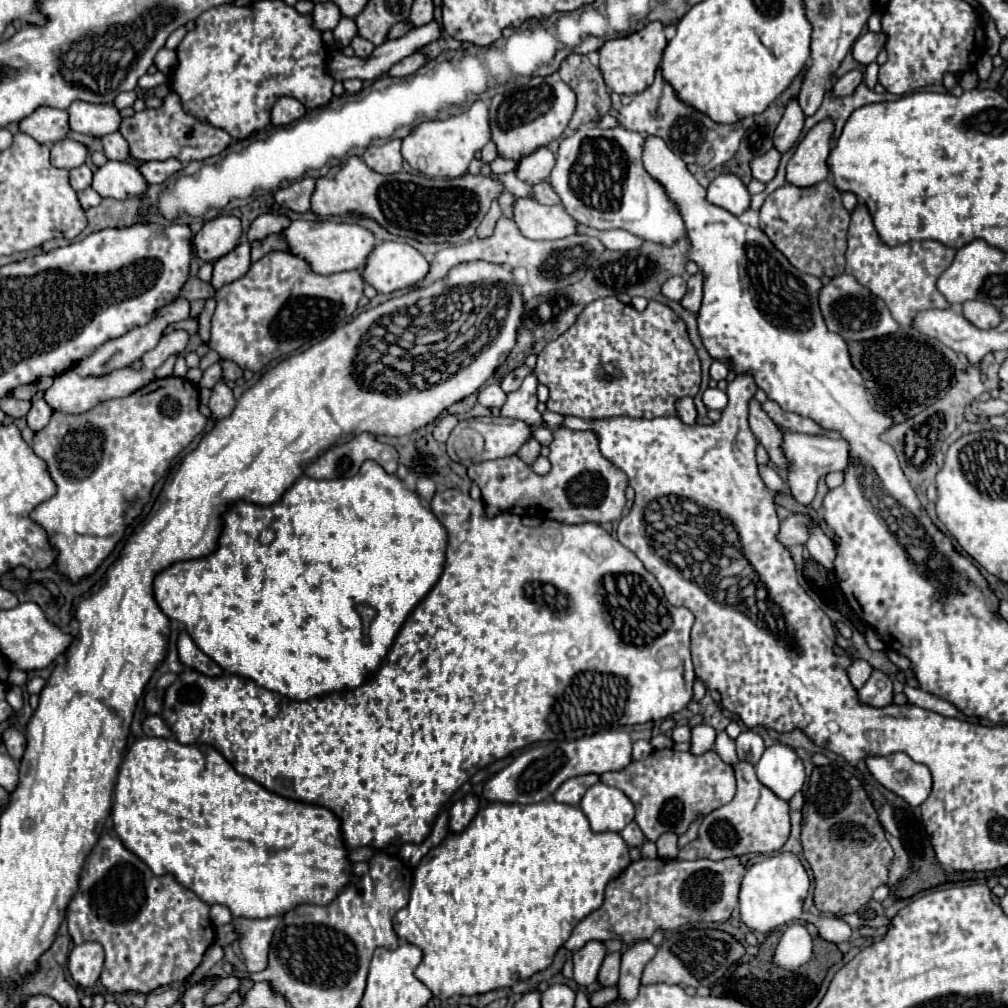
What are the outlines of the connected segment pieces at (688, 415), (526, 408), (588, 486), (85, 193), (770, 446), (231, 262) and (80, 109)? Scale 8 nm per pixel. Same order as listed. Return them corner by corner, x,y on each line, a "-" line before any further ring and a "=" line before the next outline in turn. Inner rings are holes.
681,397
681,399
677,399
677,401
675,401
675,409
677,409
677,415
679,415
679,419
681,419
683,423
687,423
687,425
693,425
693,423
695,423
697,411
695,411
695,405
693,405
693,399
691,399
691,397
=
527,375
523,379
523,385
509,393
507,403
501,409
503,417
511,417
511,419
521,419
525,423
541,423
541,413
537,411
537,377
535,375
=
557,427
549,449
551,471
547,475
537,475
521,459
483,461
469,467
469,477
479,485
489,517
513,513
519,517
529,515
563,523
603,525
619,521
627,503
625,489
629,485
629,477
601,455
595,431
573,432
567,427
=
87,187
87,189
79,191
77,195
79,195
79,201
81,201
83,209
89,209
89,207
95,207
95,205
101,203
101,195
93,187
=
751,399
749,401
749,425
757,441
767,449
769,459
785,469
785,457
781,451
781,433
777,425
769,419
769,415
761,409
761,403
=
241,243
231,253
227,253
225,257
215,261
211,283
215,289
221,289
223,285
233,283
239,277
243,277
249,271
249,267
251,267
251,245
=
73,101
67,111
71,129
91,137
103,137
107,133
115,133
119,131
119,125
123,121
119,109
113,103
93,105
85,101

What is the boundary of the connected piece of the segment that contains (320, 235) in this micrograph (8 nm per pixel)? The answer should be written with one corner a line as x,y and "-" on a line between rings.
293,221
289,229
283,231
289,239
289,251
293,255
305,255
313,271
321,275
331,275
339,271
365,269
367,257
375,247
375,235
357,223
335,223
335,221

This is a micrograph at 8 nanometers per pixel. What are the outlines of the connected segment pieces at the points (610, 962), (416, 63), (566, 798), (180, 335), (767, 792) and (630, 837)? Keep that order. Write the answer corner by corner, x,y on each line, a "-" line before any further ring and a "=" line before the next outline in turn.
607,953
599,969
599,983
603,987
611,987
619,981
619,961
621,961
621,953
=
413,53
405,59
401,59
399,63
395,63
391,69
389,69
389,75
391,77
407,77
407,75
413,75
417,73
423,65
427,65
429,57
425,53
=
589,773
589,775
579,775
579,777
571,777
567,779
553,795
555,801
559,803
569,803
569,805
577,805
583,797
583,793
587,791
587,787
599,783
599,775
=
173,329
171,333
165,333
159,341
159,345
151,351
147,351
141,357
141,369
133,369
133,367
123,367
123,369
115,369
107,375
89,375
89,377
81,377
77,375
73,369
67,369
65,373
55,377
55,383
45,391
45,401
49,403
51,409
55,411
69,411
69,413
85,413
89,409
93,409
99,401
105,399
113,399
113,397
127,397
131,393
135,393
137,389
145,387
147,383
151,383
155,379
155,369
169,357
169,355
179,355
185,351
185,345
189,341
189,333
183,329
=
739,761
735,765
735,777
737,777
737,795
731,803
715,809
709,813
701,825
697,839
687,843
677,859
693,861
693,859
727,859
727,857
741,857
749,853
761,853
771,855
779,851
785,841
789,839
791,823
789,823
789,803
779,799
769,787
765,787
757,775
755,767
751,763
=
631,821
631,823
621,831
621,837
625,839
625,843
627,843
629,847
641,847
643,841
645,841
645,835
641,833
641,829
639,829
639,825
637,825
635,821

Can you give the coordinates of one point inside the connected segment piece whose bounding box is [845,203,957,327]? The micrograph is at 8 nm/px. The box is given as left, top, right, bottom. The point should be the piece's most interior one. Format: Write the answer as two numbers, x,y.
905,277

